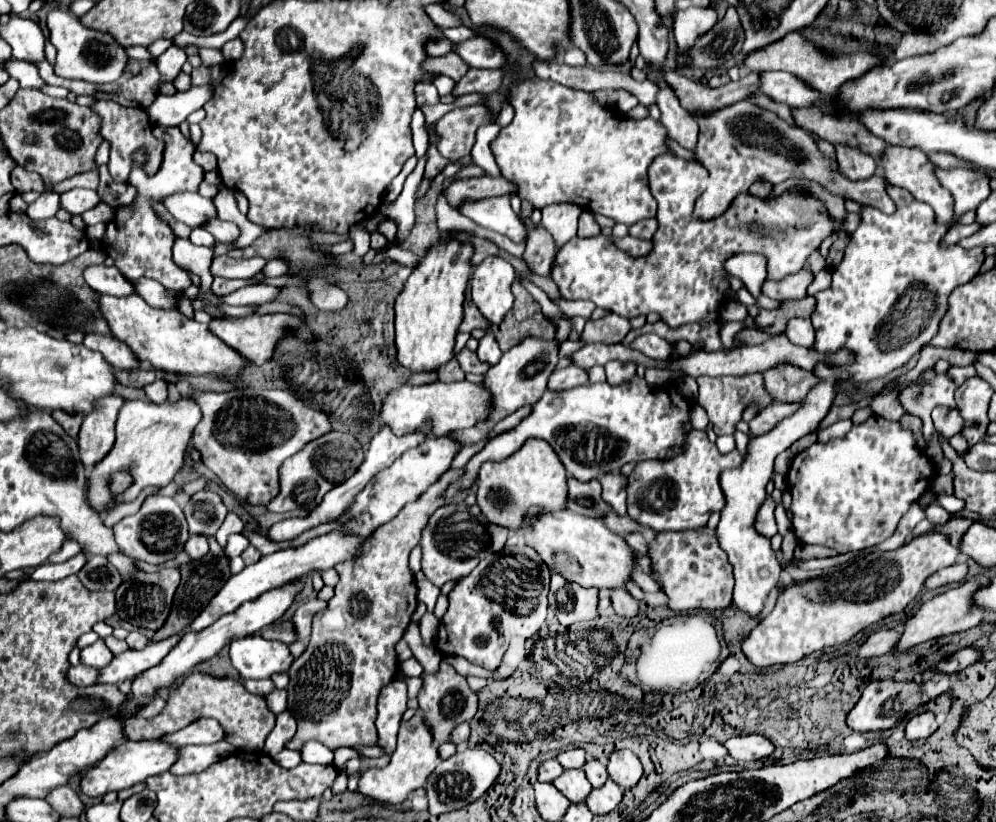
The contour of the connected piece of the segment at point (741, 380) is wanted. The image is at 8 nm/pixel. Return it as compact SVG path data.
M745 374L745 376L719 376L719 378L711 378L711 376L699 376L697 378L699 384L699 398L697 404L701 404L707 414L709 414L709 422L715 430L717 436L723 434L735 434L735 426L741 420L743 410L755 402L759 408L769 406L771 398L767 398L767 392L763 390L763 374Z

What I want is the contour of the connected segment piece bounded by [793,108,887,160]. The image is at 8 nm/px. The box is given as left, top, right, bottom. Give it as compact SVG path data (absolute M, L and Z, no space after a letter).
M795 108L793 114L801 128L813 130L815 134L819 134L823 140L831 144L847 142L847 146L859 146L859 150L871 154L871 158L875 160L879 160L879 154L883 154L883 150L887 150L887 142L873 136L863 124L855 120L827 116L821 114L819 110L805 110L805 108Z

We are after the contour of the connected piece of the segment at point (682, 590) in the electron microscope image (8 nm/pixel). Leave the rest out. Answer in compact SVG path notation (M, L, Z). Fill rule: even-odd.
M661 532L649 542L653 570L661 574L661 586L669 596L669 608L675 612L689 610L723 610L731 606L733 566L719 548L715 534L703 532Z

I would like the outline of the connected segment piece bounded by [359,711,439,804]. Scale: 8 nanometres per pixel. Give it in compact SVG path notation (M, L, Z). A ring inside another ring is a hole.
M418 711L411 720L401 722L399 736L397 736L397 748L391 754L391 762L385 768L369 768L359 778L359 792L363 796L369 796L377 802L385 804L401 804L413 790L427 784L427 778L433 774L437 766L439 754L435 752L435 746L431 744L431 732L423 724L423 714Z

